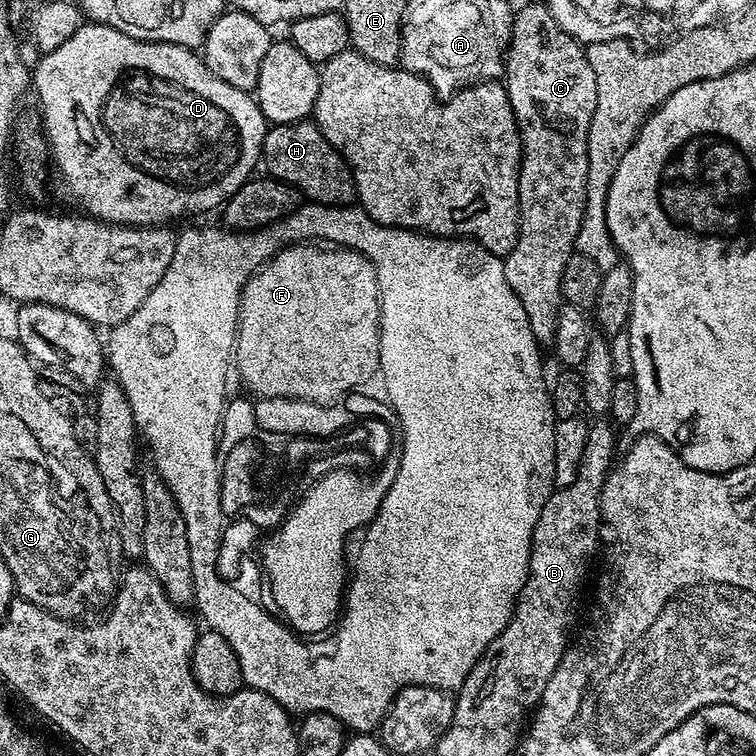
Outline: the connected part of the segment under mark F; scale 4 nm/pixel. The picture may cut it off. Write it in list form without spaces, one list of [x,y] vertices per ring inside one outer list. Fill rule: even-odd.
[[[312,242],[290,244],[281,252],[277,252],[260,271],[255,272],[245,282],[244,291],[240,294],[240,321],[236,327],[234,368],[235,371],[236,368],[240,371],[245,389],[249,393],[257,391],[273,395],[284,393],[287,396],[313,397],[315,403],[325,401],[333,405],[351,392],[348,376],[352,376],[352,372],[356,372],[356,380],[360,380],[360,376],[368,376],[368,372],[376,376],[372,368],[378,372],[380,370],[380,287],[376,281],[376,268],[371,260],[367,260],[361,252],[354,252],[350,248],[317,246]],[[348,352],[368,352],[368,356],[372,356],[372,364],[360,364],[360,360],[356,360],[356,364],[348,364]]]

